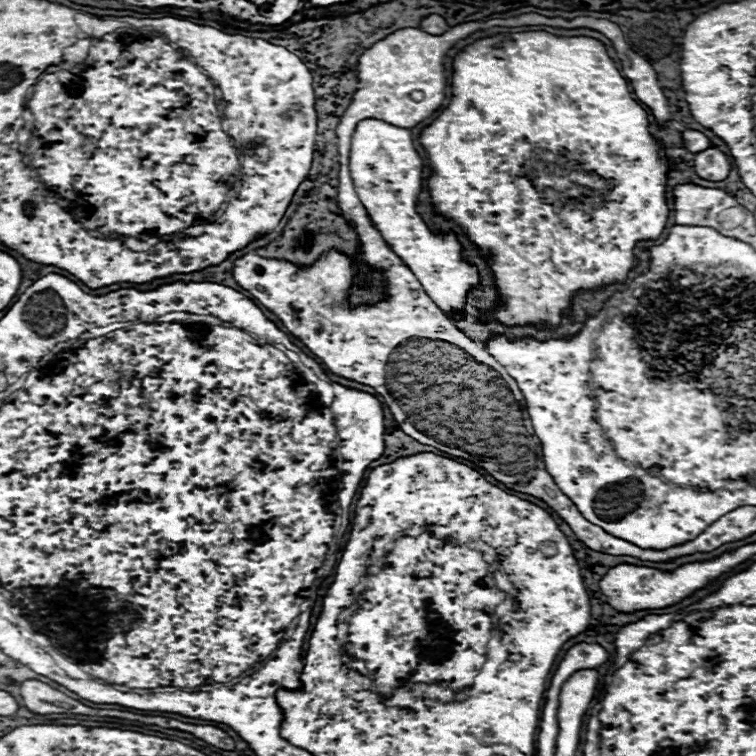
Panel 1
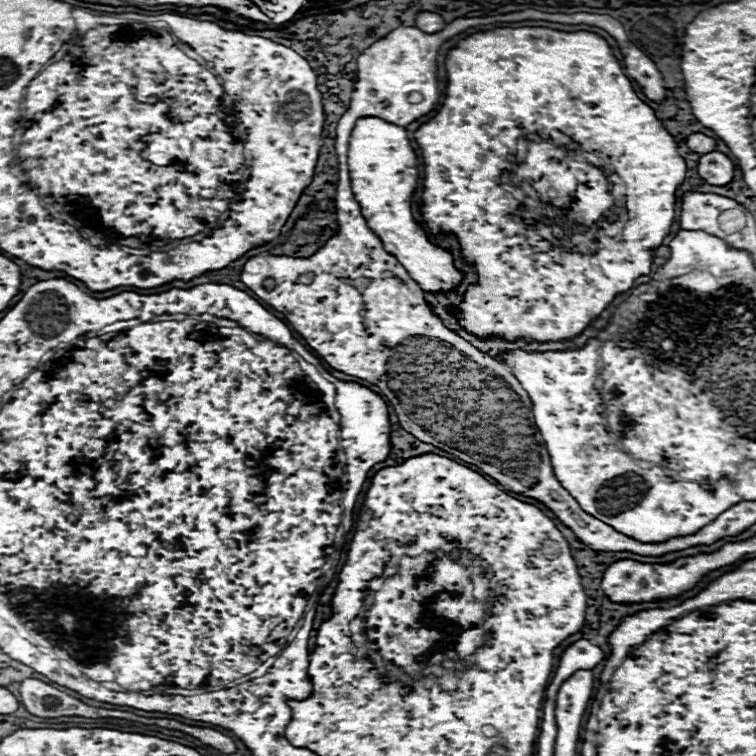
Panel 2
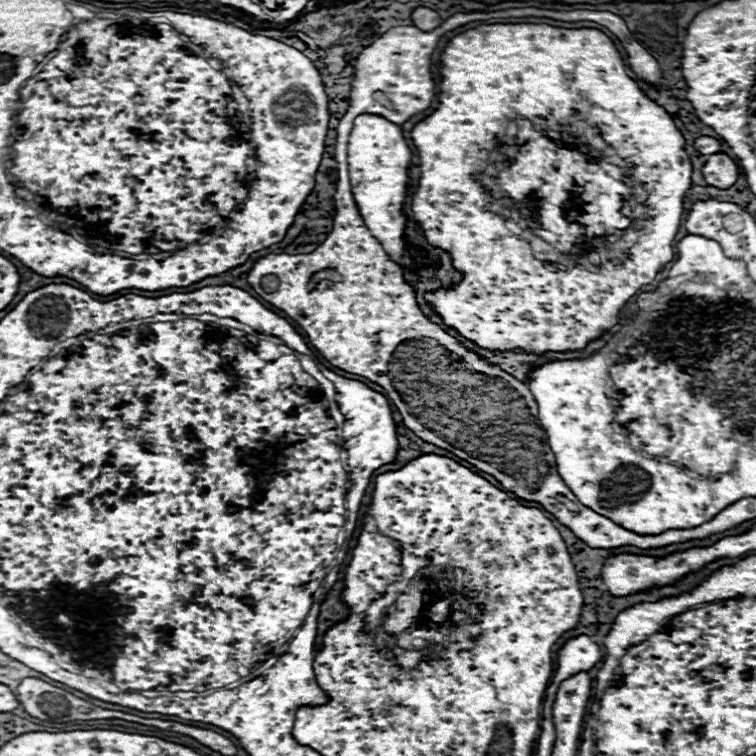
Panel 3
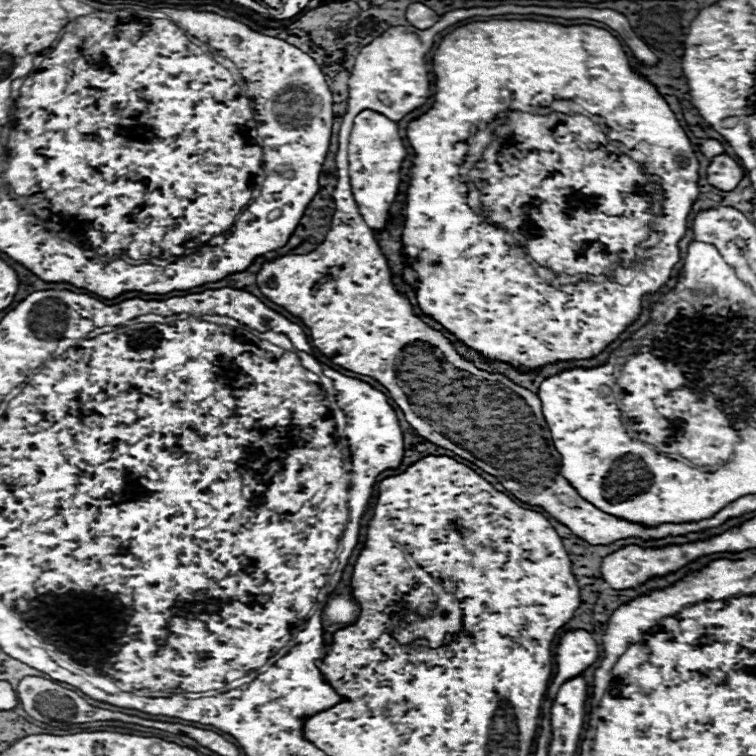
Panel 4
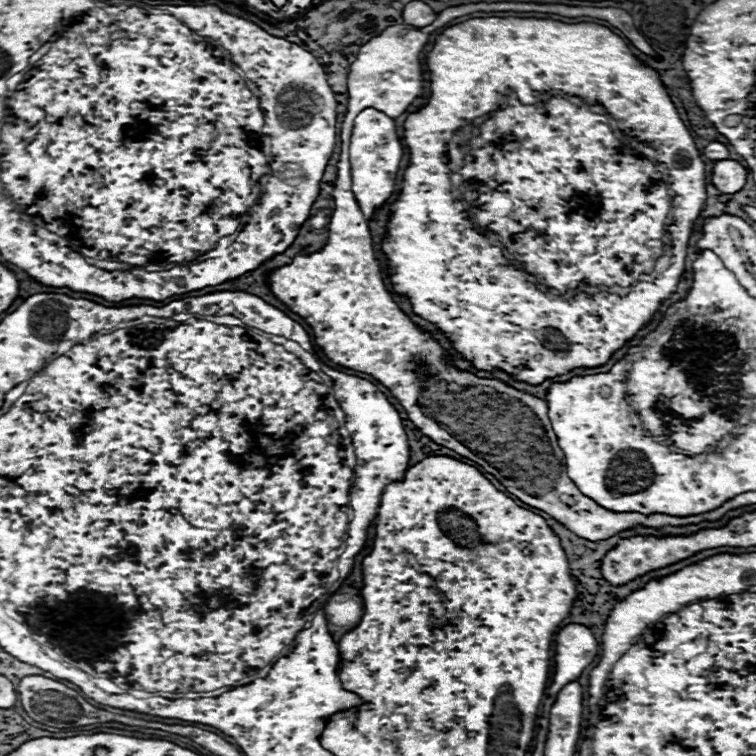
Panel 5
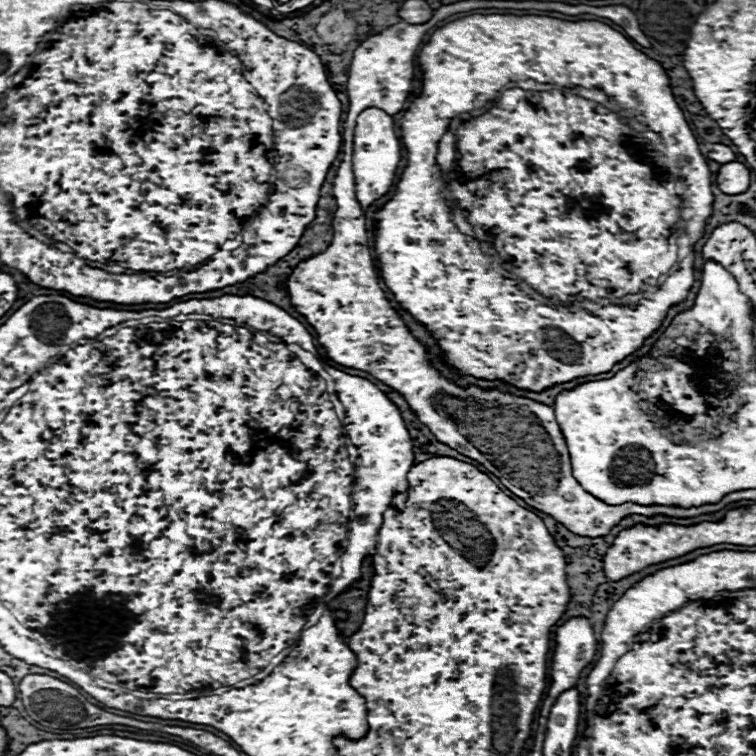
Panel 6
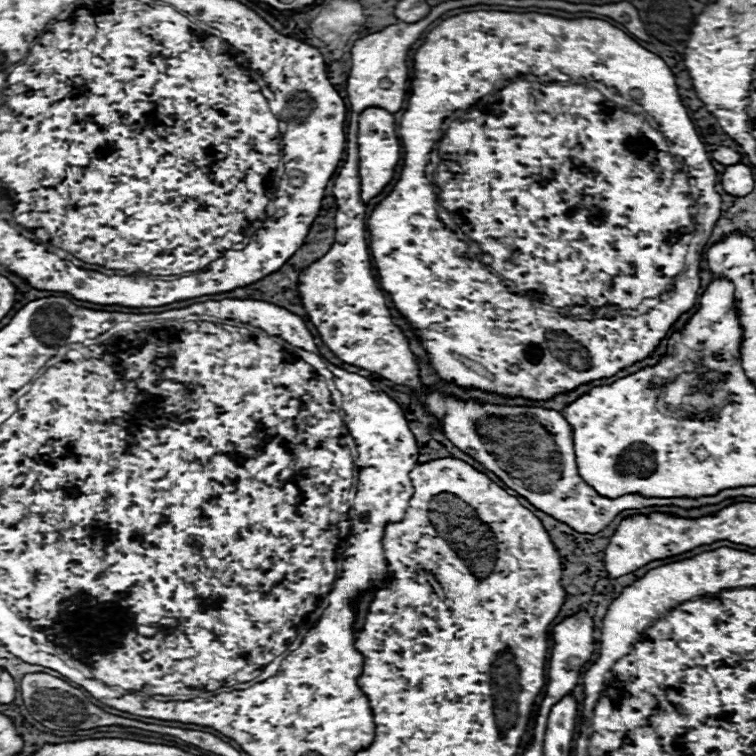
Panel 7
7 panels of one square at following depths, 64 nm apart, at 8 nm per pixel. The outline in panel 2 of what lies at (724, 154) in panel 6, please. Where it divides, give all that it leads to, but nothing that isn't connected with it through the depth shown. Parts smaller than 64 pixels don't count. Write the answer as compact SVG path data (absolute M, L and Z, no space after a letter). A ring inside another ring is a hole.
M692 132L688 138L686 138L686 146L692 150L692 152L698 152L698 154L706 154L706 152L712 152L716 142L710 138L710 136L704 136L700 132Z

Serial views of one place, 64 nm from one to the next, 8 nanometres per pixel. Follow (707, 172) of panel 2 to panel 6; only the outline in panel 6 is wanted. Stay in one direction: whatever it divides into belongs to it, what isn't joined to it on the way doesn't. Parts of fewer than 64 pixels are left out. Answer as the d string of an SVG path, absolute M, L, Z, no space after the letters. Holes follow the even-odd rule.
M736 160L720 164L716 184L724 194L742 194L750 186L750 170Z

